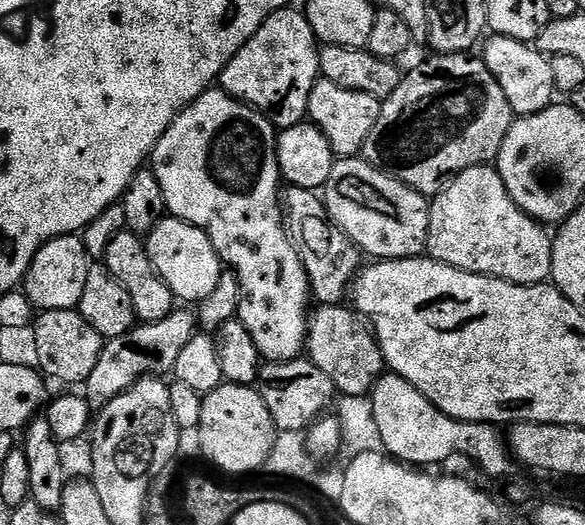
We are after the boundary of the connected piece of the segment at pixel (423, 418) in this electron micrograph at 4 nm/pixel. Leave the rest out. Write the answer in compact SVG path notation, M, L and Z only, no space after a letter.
M382 375L369 392L368 399L387 457L407 466L422 466L418 464L442 464L453 456L467 456L482 467L486 476L506 476L516 468L507 441L495 425L453 420L432 406L432 402L428 402L428 398L424 398L424 394L404 378Z

